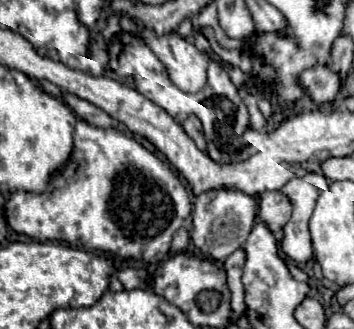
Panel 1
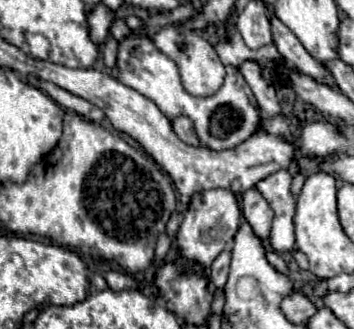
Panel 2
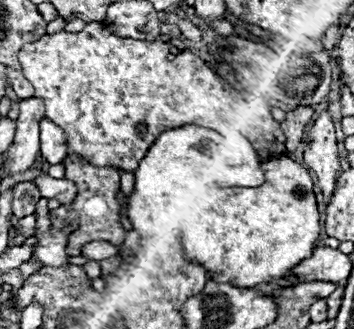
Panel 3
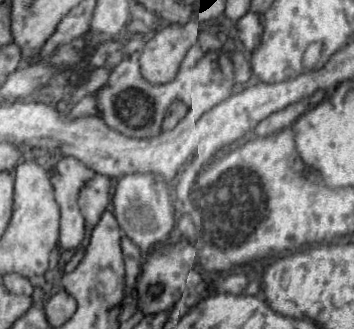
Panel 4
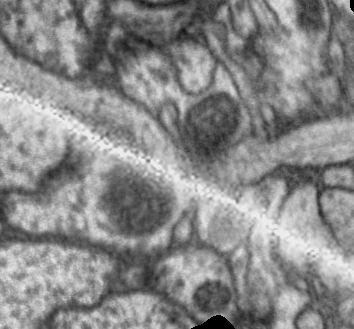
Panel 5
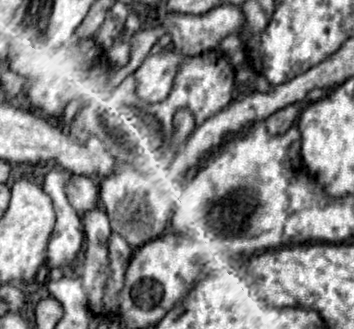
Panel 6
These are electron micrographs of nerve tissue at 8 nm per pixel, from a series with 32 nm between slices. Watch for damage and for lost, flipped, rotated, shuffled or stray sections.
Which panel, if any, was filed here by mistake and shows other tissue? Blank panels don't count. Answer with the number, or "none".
3

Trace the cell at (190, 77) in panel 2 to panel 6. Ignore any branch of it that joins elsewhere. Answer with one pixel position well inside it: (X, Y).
(151, 80)

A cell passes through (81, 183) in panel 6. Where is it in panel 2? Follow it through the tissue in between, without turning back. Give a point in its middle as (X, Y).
(256, 208)

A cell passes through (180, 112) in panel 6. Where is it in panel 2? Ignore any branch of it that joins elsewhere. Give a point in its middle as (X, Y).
(185, 130)

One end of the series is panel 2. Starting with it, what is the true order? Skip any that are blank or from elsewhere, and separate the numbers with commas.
2, 4, 1, 5, 6

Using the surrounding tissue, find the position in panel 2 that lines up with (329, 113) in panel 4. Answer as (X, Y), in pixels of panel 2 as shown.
(26, 95)

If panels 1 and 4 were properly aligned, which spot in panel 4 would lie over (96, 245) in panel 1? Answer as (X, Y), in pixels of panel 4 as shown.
(273, 248)

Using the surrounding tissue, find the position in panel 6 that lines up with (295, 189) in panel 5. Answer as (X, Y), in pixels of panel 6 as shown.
(37, 185)

